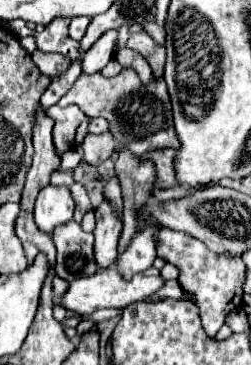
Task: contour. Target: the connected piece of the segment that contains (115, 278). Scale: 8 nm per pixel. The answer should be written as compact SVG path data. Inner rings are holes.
M111 265L111 269L105 271L97 271L95 275L89 277L77 277L73 281L69 281L67 291L61 297L53 297L55 305L61 305L67 311L73 311L77 315L91 315L97 309L105 309L105 307L115 307L115 309L123 309L135 301L143 301L145 297L153 295L157 289L163 287L163 279L157 277L145 277L145 275L135 275L131 281L123 281L123 277L119 277L119 273L115 273L115 265Z

